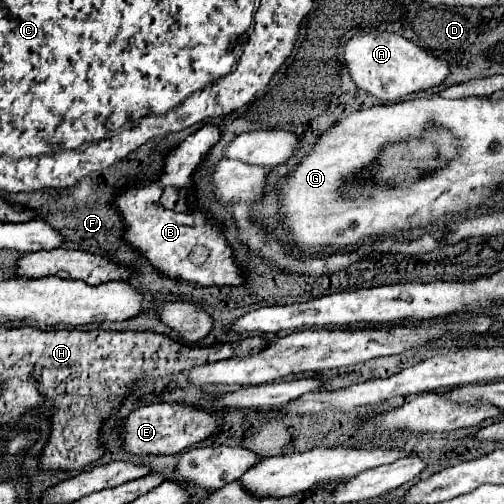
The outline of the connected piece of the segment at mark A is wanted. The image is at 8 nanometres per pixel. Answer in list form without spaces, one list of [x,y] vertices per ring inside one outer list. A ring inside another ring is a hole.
[[[360,30],[358,34],[354,34],[344,46],[344,64],[352,64],[348,66],[348,72],[358,88],[370,92],[372,96],[384,102],[396,102],[414,92],[438,86],[448,76],[446,60],[434,58],[414,42],[394,32],[382,32],[382,30],[372,32]]]

